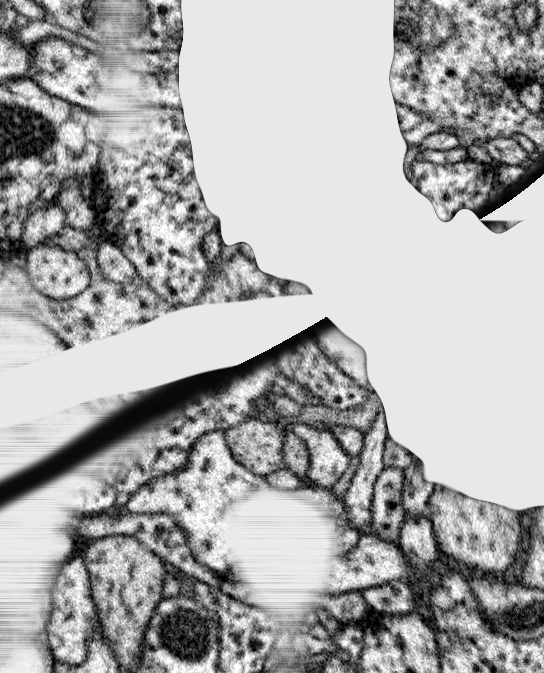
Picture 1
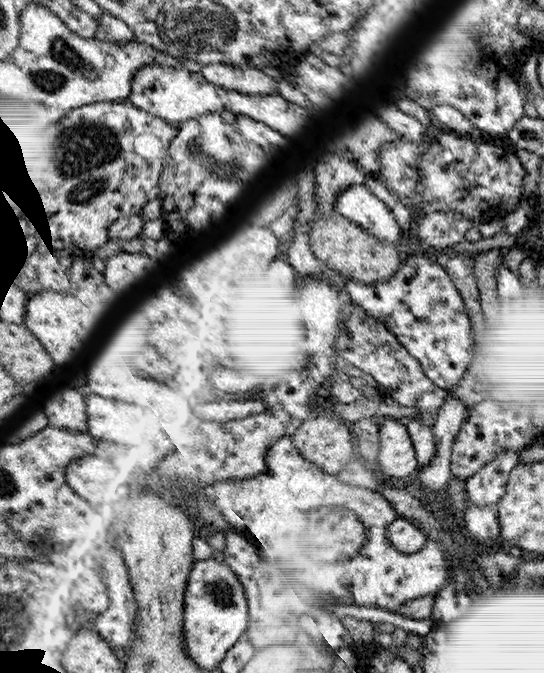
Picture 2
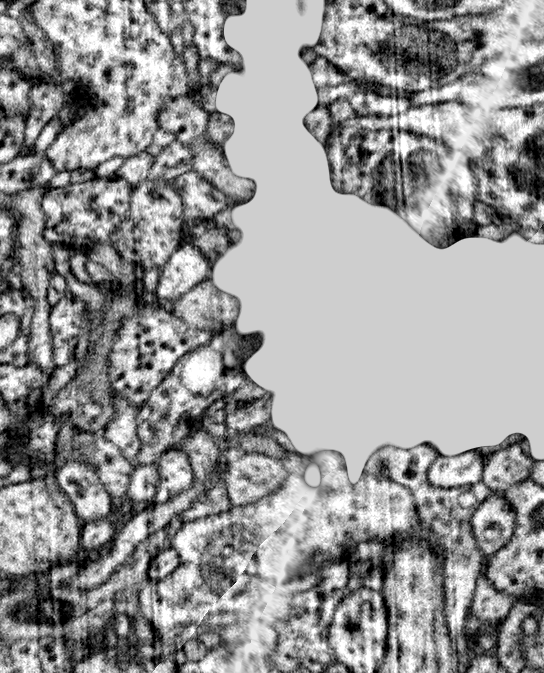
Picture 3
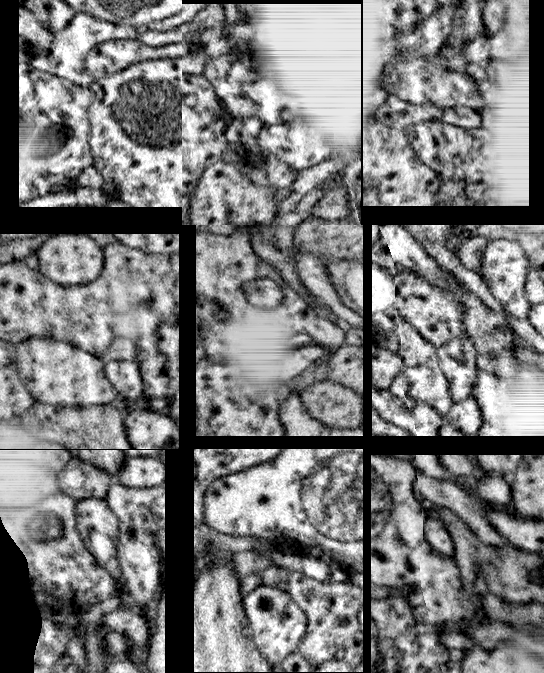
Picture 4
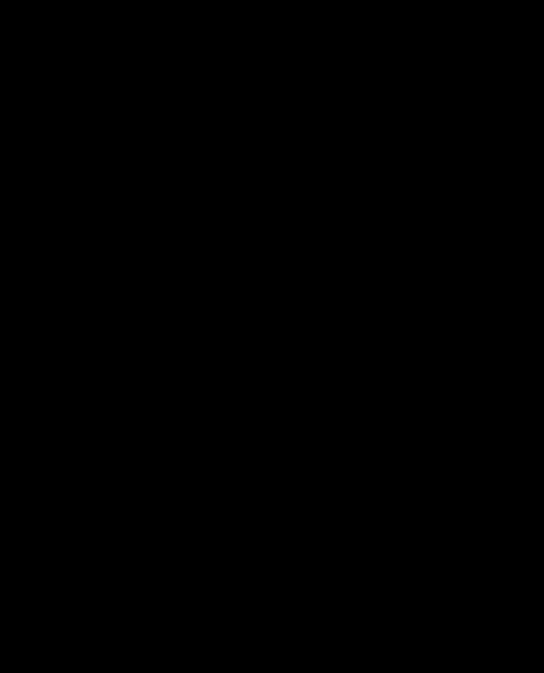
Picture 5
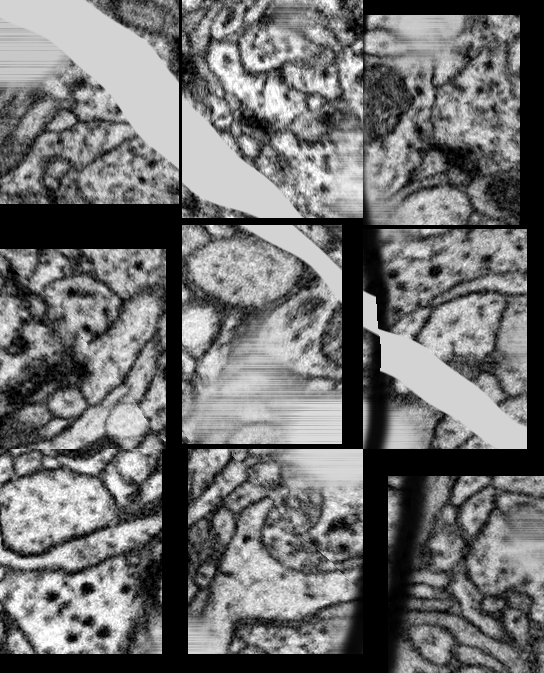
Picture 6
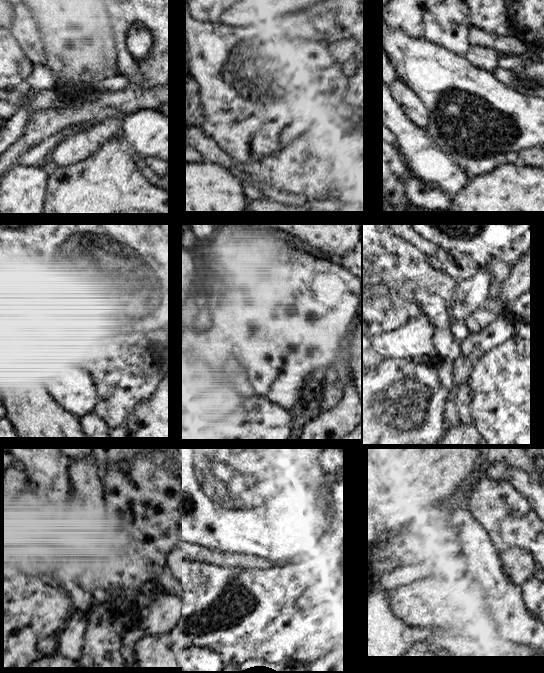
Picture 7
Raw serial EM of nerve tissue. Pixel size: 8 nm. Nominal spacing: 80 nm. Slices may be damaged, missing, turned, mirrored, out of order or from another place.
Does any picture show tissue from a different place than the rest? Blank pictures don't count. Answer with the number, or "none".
none

